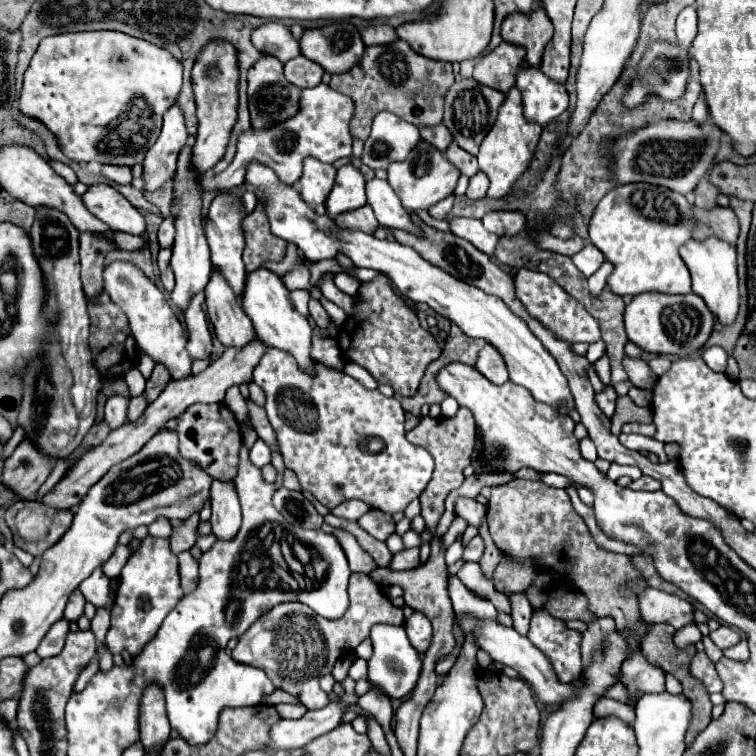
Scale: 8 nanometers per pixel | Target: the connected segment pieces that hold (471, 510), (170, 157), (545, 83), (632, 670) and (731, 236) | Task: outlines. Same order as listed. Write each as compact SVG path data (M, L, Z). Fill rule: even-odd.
M458 498L456 500L456 514L460 518L464 518L470 526L480 528L482 520L486 518L486 506L482 506L480 502L476 502L472 498Z
M174 104L172 108L166 110L164 114L164 126L162 132L156 140L156 144L146 152L144 158L144 190L146 192L156 192L160 190L166 182L172 180L176 172L176 158L182 146L186 144L188 132L184 128L184 116L180 108Z
M538 68L522 70L516 78L516 88L522 92L526 120L540 126L550 124L568 108L566 88L546 78Z
M632 648L632 652L628 652L628 660L624 660L622 666L622 682L632 694L664 690L664 670L650 664L642 650L636 652L636 648Z
M694 208L696 220L698 220L698 230L694 232L696 240L706 240L708 236L716 236L732 246L736 246L738 234L740 234L740 224L732 208L714 208L710 212L702 212Z

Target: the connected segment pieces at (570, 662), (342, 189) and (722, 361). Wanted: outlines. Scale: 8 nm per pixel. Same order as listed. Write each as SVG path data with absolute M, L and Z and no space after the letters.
M536 608L530 620L528 640L546 654L562 682L576 682L582 674L580 640L582 634L570 630L564 620L554 618L544 608Z
M352 164L342 166L338 170L336 182L332 192L326 198L326 214L330 220L336 220L336 216L356 210L366 204L366 194L364 194L364 176L360 170L356 170Z
M710 346L704 350L702 354L704 362L714 370L714 372L724 372L726 370L726 360L728 360L728 354L720 348L720 346Z

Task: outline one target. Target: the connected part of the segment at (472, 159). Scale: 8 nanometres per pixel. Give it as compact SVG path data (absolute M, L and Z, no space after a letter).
M450 144L450 148L446 150L446 158L460 170L460 174L464 174L464 176L468 176L468 178L478 172L476 156L464 152L458 144Z

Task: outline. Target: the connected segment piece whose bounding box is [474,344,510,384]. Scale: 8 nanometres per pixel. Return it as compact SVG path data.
M486 344L480 350L478 362L474 364L478 368L478 372L482 372L492 384L504 384L508 382L508 368L504 364L504 360L500 358L500 352L496 352L496 348L492 348L492 344Z

